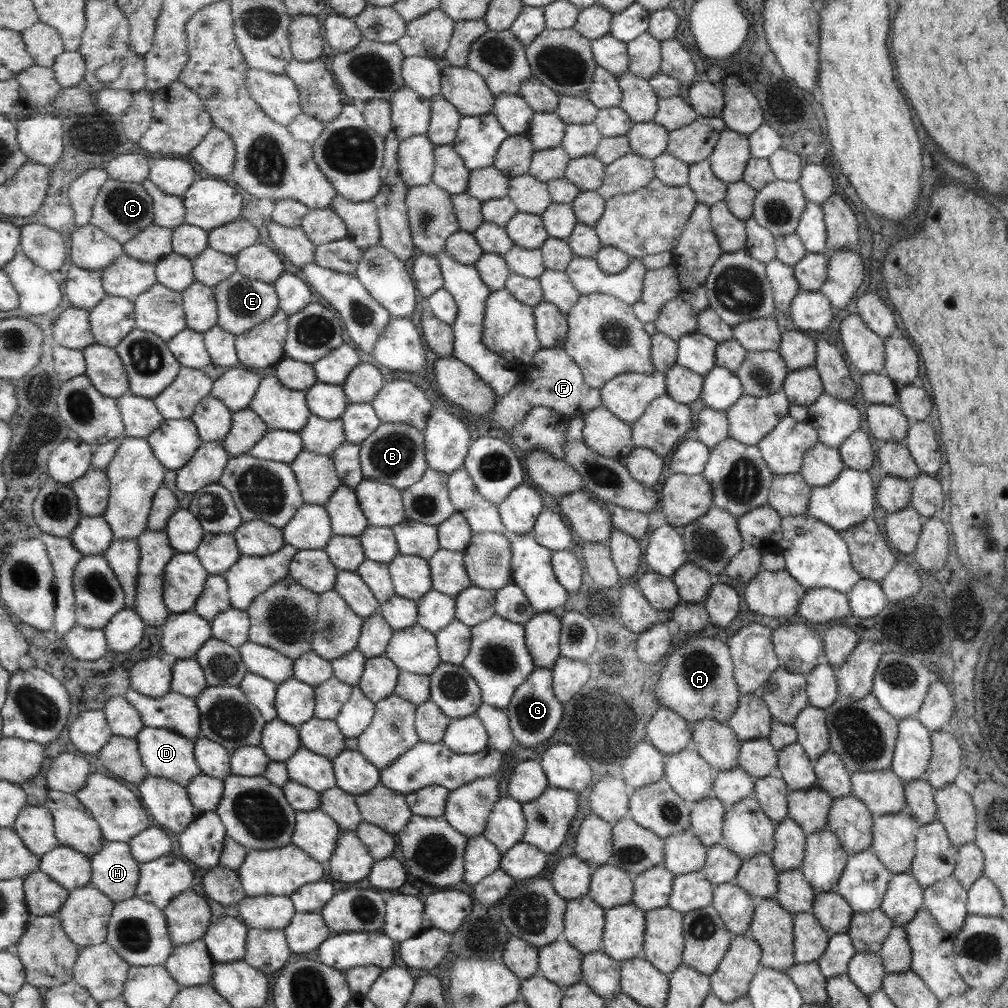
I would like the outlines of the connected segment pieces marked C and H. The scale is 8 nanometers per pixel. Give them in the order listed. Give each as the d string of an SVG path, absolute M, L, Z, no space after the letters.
M110 178L98 194L90 223L125 244L154 224L154 198L142 183L121 182Z
M104 841L104 849L91 856L92 882L91 884L101 889L114 903L129 900L136 896L140 881L140 862L134 857L131 845L128 842Z

